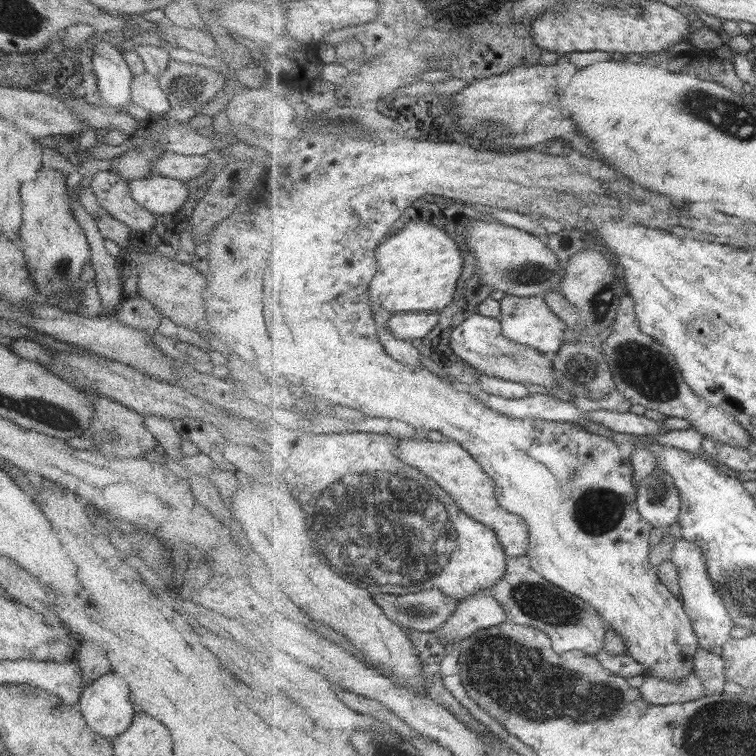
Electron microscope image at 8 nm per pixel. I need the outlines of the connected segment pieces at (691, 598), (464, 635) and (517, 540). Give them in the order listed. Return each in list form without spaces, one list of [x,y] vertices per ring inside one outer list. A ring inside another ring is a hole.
[[[681,538],[677,542],[671,560],[681,568],[683,590],[681,599],[685,601],[686,612],[689,613],[690,618],[693,620],[701,646],[707,651],[712,650],[714,646],[722,645],[724,647],[730,639],[734,639],[730,632],[734,630],[734,626],[737,626],[737,624],[731,617],[729,607],[725,605],[714,581],[710,578],[704,551],[695,542]]]
[[[490,594],[472,596],[460,602],[459,609],[438,634],[446,644],[460,643],[483,628],[500,626],[511,620],[505,604]]]
[[[425,433],[406,435],[402,438],[397,455],[406,464],[423,470],[430,478],[438,481],[442,488],[449,492],[463,512],[474,517],[474,520],[493,528],[503,542],[509,557],[524,556],[529,552],[530,525],[520,515],[510,512],[500,505],[497,496],[496,481],[486,469],[458,441],[445,439],[440,442],[427,439]]]

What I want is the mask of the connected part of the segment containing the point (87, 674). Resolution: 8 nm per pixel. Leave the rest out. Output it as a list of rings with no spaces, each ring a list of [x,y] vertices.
[[[84,640],[82,648],[78,652],[78,662],[82,669],[82,690],[92,684],[92,680],[100,678],[110,672],[110,662],[106,658],[106,652],[100,650],[100,646],[95,640]]]

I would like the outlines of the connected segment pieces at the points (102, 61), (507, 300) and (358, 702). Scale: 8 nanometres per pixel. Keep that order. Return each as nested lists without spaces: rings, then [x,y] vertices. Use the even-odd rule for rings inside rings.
[[[100,39],[98,44],[94,45],[91,61],[102,100],[111,107],[127,113],[124,108],[132,103],[133,74],[121,48],[114,46],[110,41]]]
[[[507,295],[501,301],[504,334],[522,345],[532,346],[540,352],[555,357],[562,351],[571,335],[568,322],[553,311],[548,300],[541,296],[512,296]]]
[[[340,691],[340,698],[343,702],[353,710],[360,714],[376,717],[388,725],[392,725],[399,734],[403,736],[419,736],[420,734],[414,727],[408,725],[406,720],[399,718],[394,712],[382,704],[382,702],[364,697],[351,691]]]

